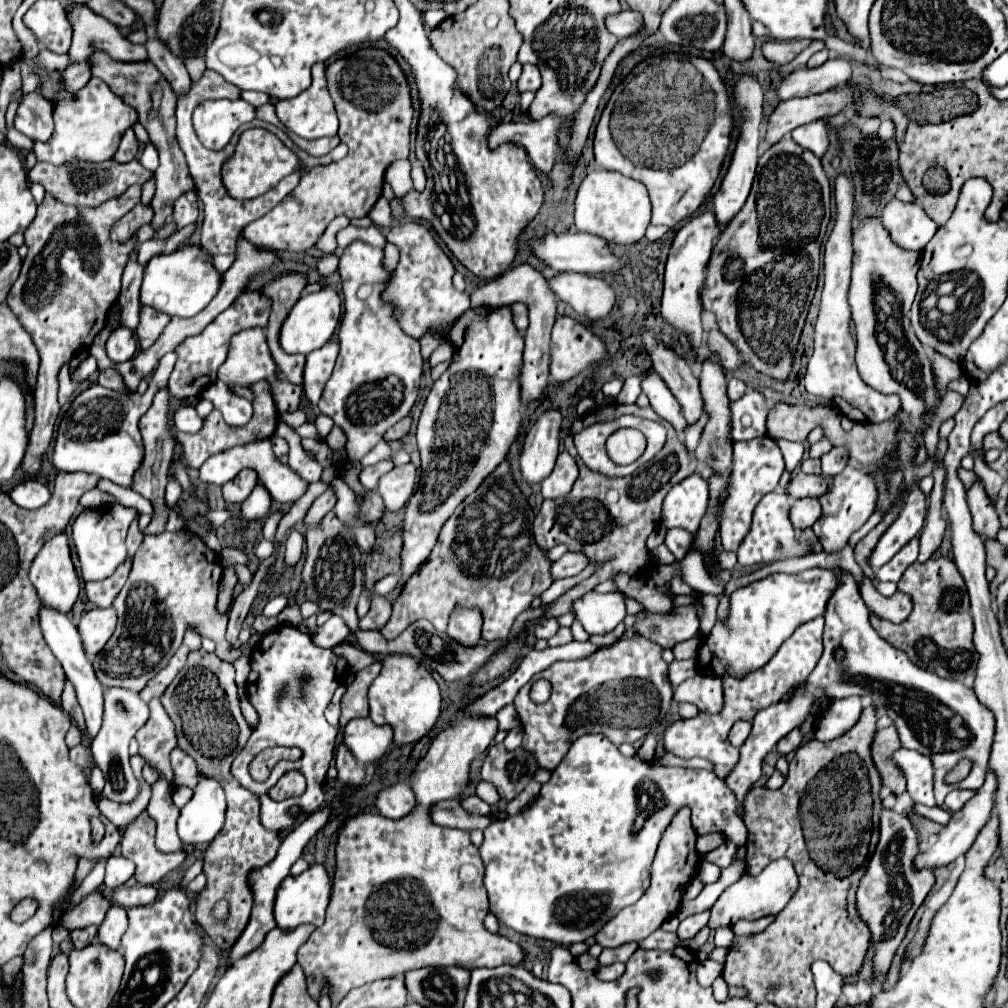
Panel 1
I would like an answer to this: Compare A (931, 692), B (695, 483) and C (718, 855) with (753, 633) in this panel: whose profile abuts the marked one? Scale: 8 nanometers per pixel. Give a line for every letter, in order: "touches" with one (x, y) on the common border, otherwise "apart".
A: touches (832, 590)
B: apart
C: apart

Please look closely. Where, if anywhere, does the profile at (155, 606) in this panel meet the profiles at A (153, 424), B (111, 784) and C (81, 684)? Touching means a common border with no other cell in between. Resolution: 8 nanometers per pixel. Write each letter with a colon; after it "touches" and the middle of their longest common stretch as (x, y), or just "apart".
A: touches (154, 535)
B: touches (123, 688)
C: touches (95, 675)

